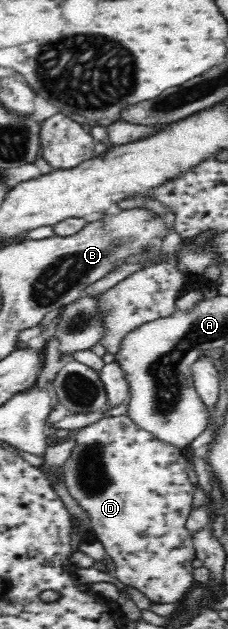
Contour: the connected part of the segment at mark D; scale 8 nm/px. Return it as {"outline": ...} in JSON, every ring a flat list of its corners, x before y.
{"outline":[[127,414,101,417,93,424,78,428,73,434,73,442,71,454,62,468,62,481,71,498,88,515,95,540,102,543,115,563,114,576,125,587,139,590,152,603,176,604,195,582,193,560,196,550,186,527,195,488,186,471,186,450,158,439]]}

